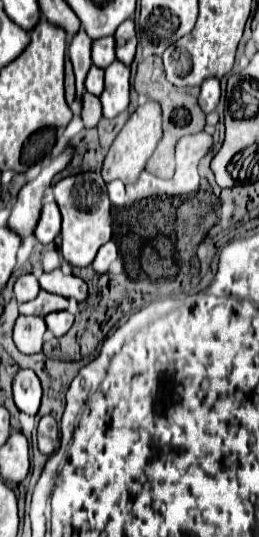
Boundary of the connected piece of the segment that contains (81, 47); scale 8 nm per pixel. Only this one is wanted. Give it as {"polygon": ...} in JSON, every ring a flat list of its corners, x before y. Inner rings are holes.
{"polygon":[[78,32,74,38,72,38,72,44,70,44,70,50,68,50,68,56,74,64,74,74,76,74,76,92,78,92,78,102,82,100,82,94,84,94,84,80,86,80,86,74,92,66,92,60,90,60,90,46,92,46,92,40,86,36,86,32]]}

